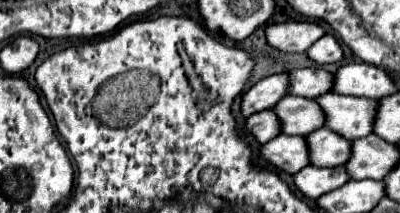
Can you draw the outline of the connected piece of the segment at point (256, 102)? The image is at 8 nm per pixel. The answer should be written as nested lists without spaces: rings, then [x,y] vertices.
[[[273,74],[269,78],[259,80],[253,88],[243,94],[241,112],[243,116],[251,116],[259,110],[273,108],[289,92],[289,74]]]

